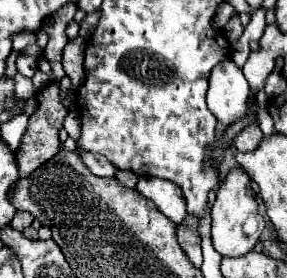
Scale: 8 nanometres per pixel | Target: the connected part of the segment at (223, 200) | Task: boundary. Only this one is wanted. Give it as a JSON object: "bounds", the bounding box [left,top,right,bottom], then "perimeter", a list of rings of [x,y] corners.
{"bounds":[210,166,264,256],"perimeter":[[[236,166],[228,172],[228,176],[224,178],[224,182],[220,184],[220,188],[216,192],[216,202],[210,212],[212,244],[222,256],[242,256],[242,254],[250,252],[256,246],[256,242],[264,230],[264,218],[258,214],[258,204],[252,194],[250,182],[252,180],[246,174],[246,170],[242,170],[242,166]]]}

